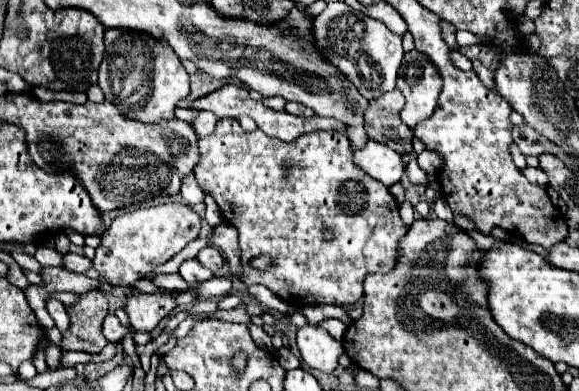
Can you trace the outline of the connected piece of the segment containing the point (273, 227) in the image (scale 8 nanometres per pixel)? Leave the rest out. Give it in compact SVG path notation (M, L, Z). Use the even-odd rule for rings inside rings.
M219 119L217 125L215 125L215 131L207 137L201 137L199 139L199 163L195 165L195 177L201 185L201 189L205 193L209 193L221 213L223 213L223 221L231 223L237 227L239 231L239 245L241 245L241 281L249 287L249 285L265 285L267 289L271 289L277 297L281 297L285 303L289 305L297 305L297 307L305 307L305 305L319 305L319 303L325 303L325 305L339 305L339 307L347 307L347 305L355 305L361 297L363 297L363 279L369 275L369 273L389 273L397 261L397 243L399 239L407 233L407 227L403 225L401 217L399 217L399 207L397 207L397 201L395 197L389 193L389 189L375 181L373 177L369 177L361 167L357 167L353 163L353 159L349 157L349 139L345 133L341 131L313 131L313 133L307 133L307 135L301 135L299 139L295 139L293 143L283 143L279 139L273 139L273 137L267 137L263 131L253 131L253 133L247 133L241 129L239 121L237 119ZM263 253L269 253L273 259L275 259L275 267L269 269L269 271L257 271L257 269L251 269L249 261L257 255L263 255Z

